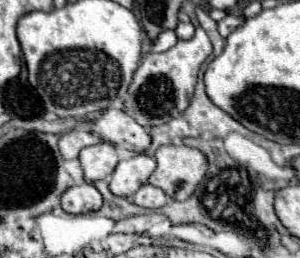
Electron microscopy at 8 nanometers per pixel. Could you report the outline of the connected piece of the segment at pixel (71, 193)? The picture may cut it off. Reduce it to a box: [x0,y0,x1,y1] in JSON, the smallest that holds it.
[61,183,103,213]

